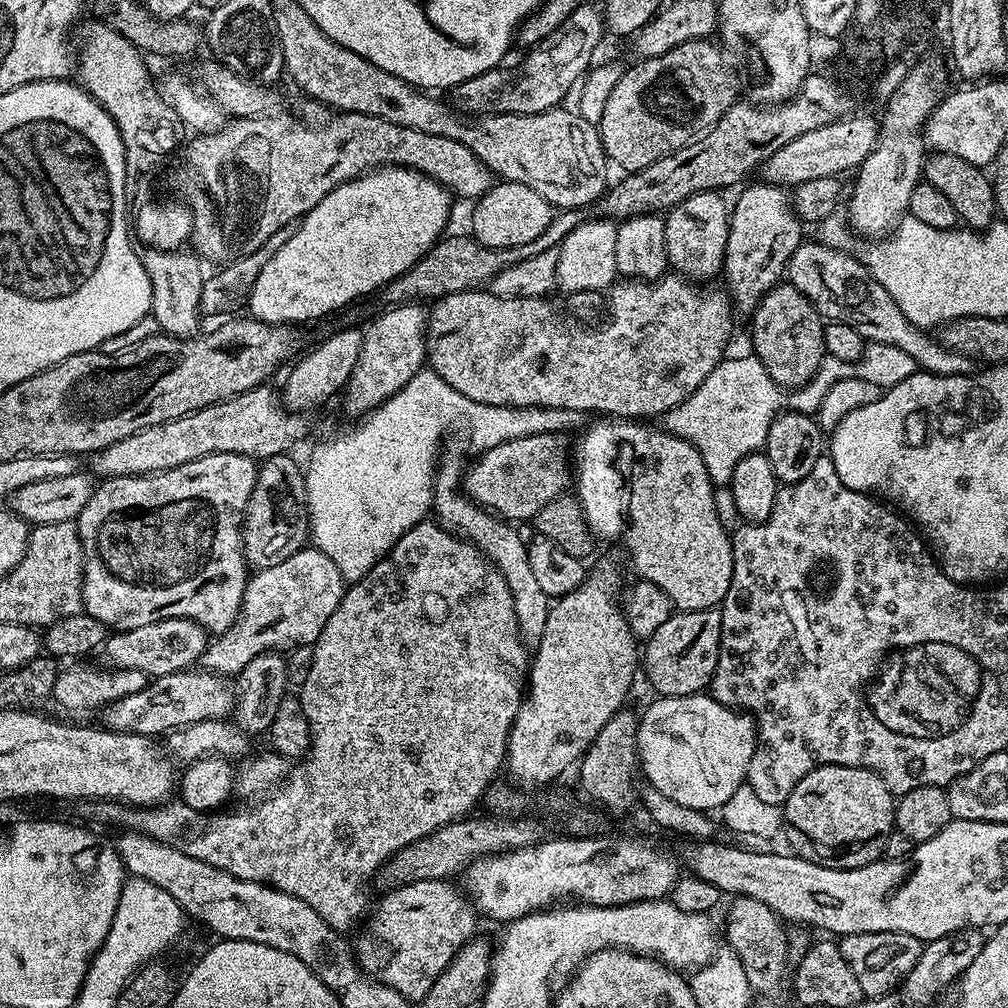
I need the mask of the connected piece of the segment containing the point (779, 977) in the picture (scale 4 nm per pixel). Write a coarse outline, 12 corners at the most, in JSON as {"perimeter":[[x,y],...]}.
{"perimeter":[[758,898],[731,901],[722,932],[753,993],[790,996],[785,921]]}

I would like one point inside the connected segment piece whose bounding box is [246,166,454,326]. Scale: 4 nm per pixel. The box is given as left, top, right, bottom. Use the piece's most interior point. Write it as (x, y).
(370, 230)

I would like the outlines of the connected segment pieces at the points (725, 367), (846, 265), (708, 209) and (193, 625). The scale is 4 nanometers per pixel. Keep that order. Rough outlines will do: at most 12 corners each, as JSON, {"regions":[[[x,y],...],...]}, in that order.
{"regions":[[[753,354],[721,360],[663,431],[716,486],[767,445],[785,389]],[[802,242],[786,280],[825,321],[898,346],[917,369],[974,362],[910,322],[851,251]],[[699,192],[664,216],[673,273],[721,275],[730,208]],[[166,618],[113,631],[102,655],[112,668],[150,678],[203,657],[209,633]]]}

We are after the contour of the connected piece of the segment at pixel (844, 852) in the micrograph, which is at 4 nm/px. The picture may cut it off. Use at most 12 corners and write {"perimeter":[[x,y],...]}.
{"perimeter":[[816,764],[784,823],[805,860],[884,856],[897,801],[868,768]]}

